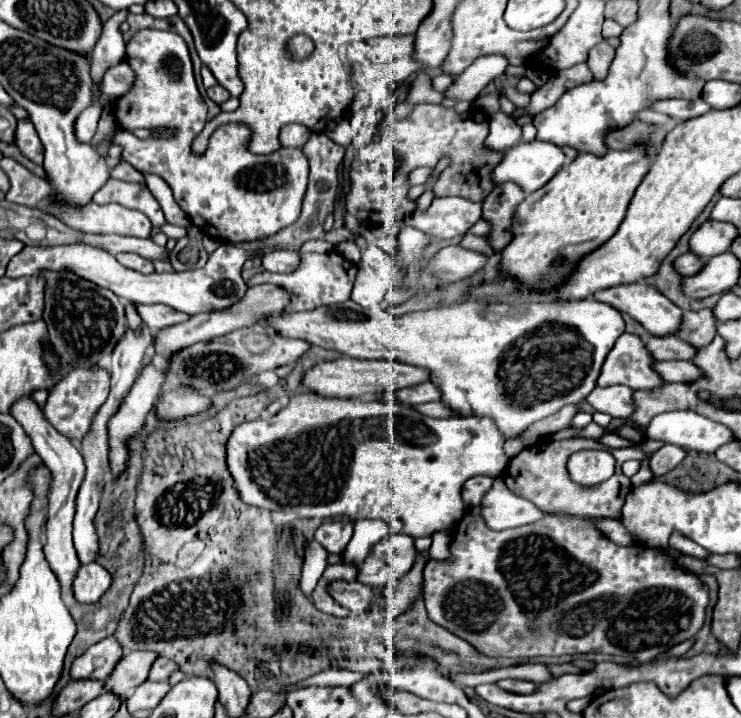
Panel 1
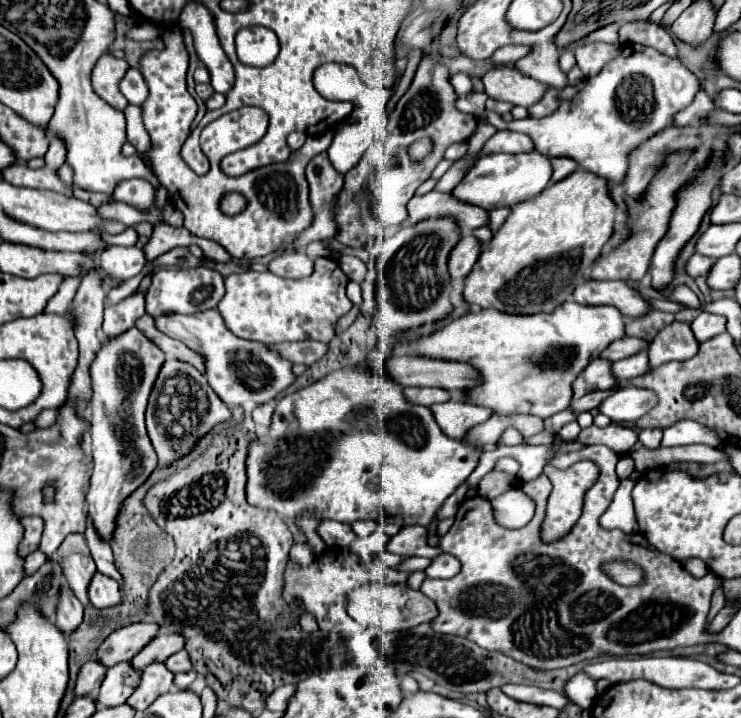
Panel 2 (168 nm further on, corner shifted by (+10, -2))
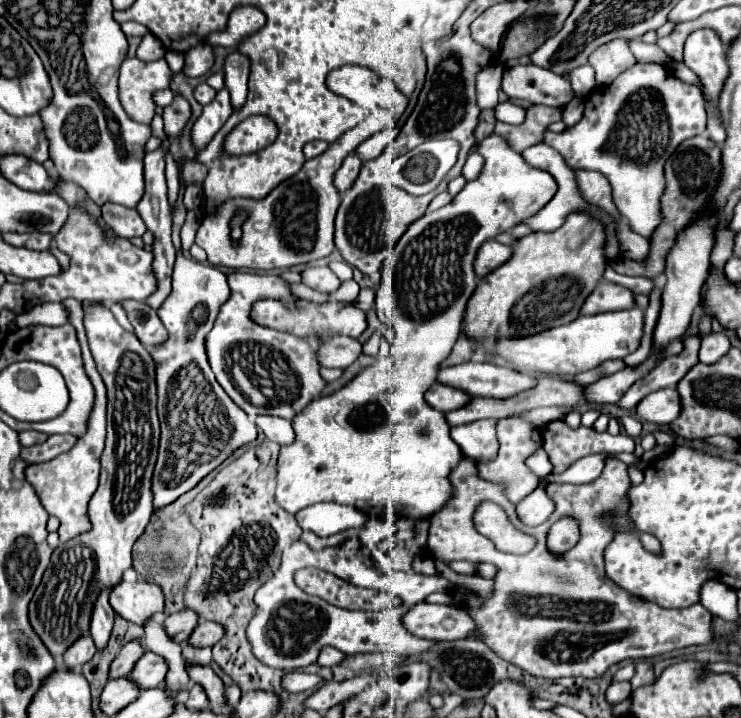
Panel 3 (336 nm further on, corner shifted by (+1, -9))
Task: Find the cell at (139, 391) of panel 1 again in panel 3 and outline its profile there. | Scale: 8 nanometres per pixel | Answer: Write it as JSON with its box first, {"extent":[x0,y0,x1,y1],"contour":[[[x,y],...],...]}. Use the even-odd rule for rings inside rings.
{"extent":[29,302,159,662],"contour":[[[81,302],[83,312],[85,312],[85,330],[91,346],[91,354],[97,362],[99,374],[103,376],[103,382],[107,386],[107,440],[105,440],[105,450],[101,456],[101,478],[99,478],[99,488],[93,494],[89,502],[89,522],[91,530],[71,538],[65,544],[59,544],[53,550],[51,562],[43,574],[43,580],[39,588],[35,590],[35,596],[29,604],[29,616],[31,616],[31,626],[47,644],[49,652],[55,656],[57,662],[61,662],[65,650],[85,636],[89,632],[89,622],[93,614],[95,600],[99,594],[107,588],[113,590],[121,580],[125,570],[133,566],[131,560],[131,548],[135,540],[145,532],[145,526],[149,524],[151,518],[151,472],[155,466],[155,456],[159,448],[159,420],[157,420],[157,396],[155,396],[155,362],[151,356],[147,356],[147,348],[137,340],[133,332],[123,332],[119,328],[117,320],[113,318],[111,310],[103,302]]]}

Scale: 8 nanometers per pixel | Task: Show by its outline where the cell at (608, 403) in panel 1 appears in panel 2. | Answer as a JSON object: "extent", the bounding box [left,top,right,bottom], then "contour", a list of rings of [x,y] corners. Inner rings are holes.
{"extent":[598,385,654,423],"contour":[[[624,385],[618,387],[616,393],[610,393],[606,397],[606,401],[600,403],[598,411],[610,417],[614,423],[634,423],[638,417],[646,415],[654,405],[654,393]]]}

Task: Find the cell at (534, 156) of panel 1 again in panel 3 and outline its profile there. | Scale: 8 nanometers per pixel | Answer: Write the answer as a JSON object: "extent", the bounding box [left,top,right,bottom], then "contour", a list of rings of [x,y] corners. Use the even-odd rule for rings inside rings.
{"extent":[275,134,557,520],"contour":[[[499,134],[487,136],[479,146],[479,154],[485,158],[479,178],[467,182],[447,206],[417,218],[395,244],[393,256],[385,264],[385,272],[391,272],[395,294],[395,310],[389,316],[389,324],[395,328],[397,338],[391,343],[390,356],[359,372],[339,392],[313,400],[295,416],[293,428],[297,438],[293,444],[281,446],[277,461],[275,498],[287,512],[297,514],[317,502],[337,502],[355,506],[367,516],[383,516],[387,508],[395,508],[397,516],[423,520],[439,512],[443,500],[451,494],[447,472],[459,464],[463,454],[449,436],[445,414],[431,408],[423,394],[437,380],[439,364],[449,356],[461,334],[465,304],[477,286],[473,262],[479,246],[537,214],[557,192],[553,176],[529,166]]]}

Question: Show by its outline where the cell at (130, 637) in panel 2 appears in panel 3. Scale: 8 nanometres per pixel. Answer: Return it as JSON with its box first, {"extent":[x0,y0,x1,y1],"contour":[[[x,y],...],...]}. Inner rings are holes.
{"extent":[165,608,199,642],"contour":[[[183,608],[181,612],[167,616],[167,620],[165,620],[165,632],[167,632],[167,636],[175,636],[175,642],[183,642],[195,630],[197,620],[199,620],[199,614],[195,610]]]}

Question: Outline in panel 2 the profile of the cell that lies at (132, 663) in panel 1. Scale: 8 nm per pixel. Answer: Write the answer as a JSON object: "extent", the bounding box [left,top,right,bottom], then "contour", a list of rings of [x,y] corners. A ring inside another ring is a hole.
{"extent":[130,633,182,671],"contour":[[[158,633],[132,661],[130,665],[134,667],[134,671],[142,671],[146,665],[150,663],[162,663],[166,661],[166,657],[174,655],[176,651],[182,649],[182,637],[178,637],[178,633]]]}

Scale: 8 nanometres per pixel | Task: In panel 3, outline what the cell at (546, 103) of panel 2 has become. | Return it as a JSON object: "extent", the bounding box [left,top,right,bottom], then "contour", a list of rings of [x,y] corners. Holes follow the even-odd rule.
{"extent":[563,98,585,126],"contour":[[[573,98],[573,100],[565,106],[565,110],[563,110],[563,122],[565,122],[567,126],[575,126],[575,124],[583,118],[583,110],[585,110],[583,100],[581,100],[581,98]]]}

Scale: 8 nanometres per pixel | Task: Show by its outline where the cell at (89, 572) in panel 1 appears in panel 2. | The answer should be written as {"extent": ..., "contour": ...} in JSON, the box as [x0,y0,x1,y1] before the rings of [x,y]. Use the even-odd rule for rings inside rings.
{"extent":[88,571,120,609],"contour":[[[96,571],[90,585],[88,585],[90,605],[96,609],[106,609],[106,607],[116,605],[116,601],[120,601],[120,589],[118,587],[120,585],[112,577],[106,577],[106,575]]]}

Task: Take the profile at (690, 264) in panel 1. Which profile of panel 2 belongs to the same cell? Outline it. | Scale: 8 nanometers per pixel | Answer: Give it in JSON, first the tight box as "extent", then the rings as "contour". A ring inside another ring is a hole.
{"extent":[684,255,714,277],"contour":[[[692,255],[688,261],[686,261],[686,265],[684,265],[684,271],[690,275],[690,277],[702,277],[702,275],[706,275],[708,271],[710,271],[710,265],[714,263],[714,259],[710,259],[710,257],[702,257],[702,255]]]}

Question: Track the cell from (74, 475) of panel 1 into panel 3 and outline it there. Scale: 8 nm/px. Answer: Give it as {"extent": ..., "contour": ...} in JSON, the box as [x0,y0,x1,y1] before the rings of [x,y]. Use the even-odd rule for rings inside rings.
{"extent":[63,636,95,670],"contour":[[[83,636],[83,640],[77,640],[63,656],[63,668],[65,670],[81,670],[83,664],[87,664],[95,654],[95,644],[91,644],[91,636]]]}

